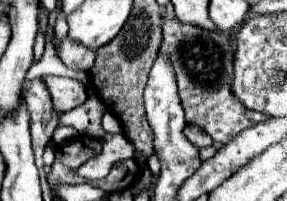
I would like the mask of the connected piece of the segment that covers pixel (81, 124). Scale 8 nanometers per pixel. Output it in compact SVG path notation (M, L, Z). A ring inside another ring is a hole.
M96 96L88 98L82 106L64 112L60 116L60 126L72 126L76 128L80 134L90 134L94 138L102 138L106 132L100 124L104 114L104 106L100 104L100 100Z

